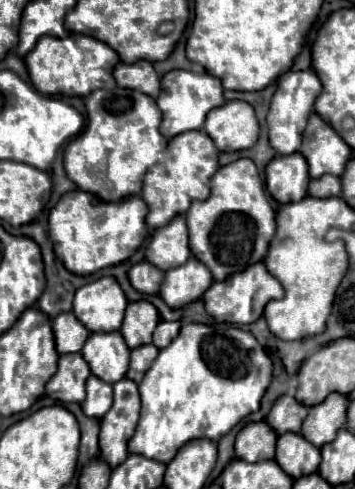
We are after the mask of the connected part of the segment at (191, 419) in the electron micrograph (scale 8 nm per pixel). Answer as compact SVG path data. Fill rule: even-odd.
M207 324L181 326L177 340L173 340L167 348L159 352L153 366L145 372L145 378L139 384L141 418L135 428L135 434L127 444L129 452L169 464L169 460L173 460L177 450L189 440L197 438L207 438L213 442L221 440L245 416L259 410L261 398L267 386L271 384L271 372L273 372L271 358L251 332L239 328L229 328L227 332L219 332Z

